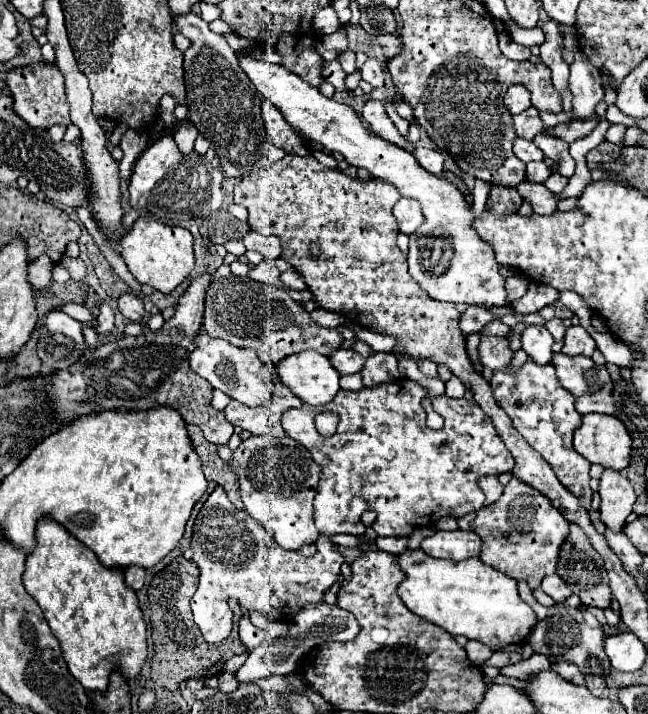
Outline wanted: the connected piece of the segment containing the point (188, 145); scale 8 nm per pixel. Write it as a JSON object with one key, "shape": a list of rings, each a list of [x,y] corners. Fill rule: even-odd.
{"shape":[[[182,121],[182,123],[178,125],[178,129],[174,131],[174,141],[176,141],[180,153],[184,153],[184,155],[194,151],[194,141],[196,141],[196,137],[198,137],[198,129],[196,129],[192,123],[186,123],[186,121]]]}

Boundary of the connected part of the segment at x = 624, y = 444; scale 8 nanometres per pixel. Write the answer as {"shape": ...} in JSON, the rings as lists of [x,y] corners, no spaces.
{"shape":[[[586,413],[582,417],[582,425],[574,431],[574,449],[586,457],[590,463],[600,463],[602,467],[610,467],[616,471],[622,471],[630,463],[630,451],[632,441],[626,433],[626,427],[622,421],[614,415],[602,415],[602,413]]]}

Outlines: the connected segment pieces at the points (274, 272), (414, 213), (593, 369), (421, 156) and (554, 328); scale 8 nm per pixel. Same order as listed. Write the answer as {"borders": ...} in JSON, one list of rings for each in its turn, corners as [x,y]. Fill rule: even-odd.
{"borders":[[[[262,261],[248,275],[252,281],[262,281],[262,283],[270,283],[270,285],[278,285],[278,287],[286,289],[286,285],[282,285],[282,281],[280,281],[280,271],[276,269],[276,265],[272,265],[268,261]]],[[[400,199],[394,205],[392,213],[398,221],[400,231],[406,233],[406,235],[412,235],[424,223],[424,213],[422,213],[420,205],[416,201],[410,201],[410,199]]],[[[554,353],[552,365],[556,367],[560,383],[576,397],[598,393],[606,383],[612,381],[604,365],[596,365],[590,357],[584,355],[572,357],[566,353]]],[[[416,147],[414,151],[412,151],[412,155],[416,157],[416,161],[426,169],[426,171],[430,171],[432,175],[440,175],[442,173],[442,169],[444,169],[444,159],[442,159],[442,155],[438,153],[438,151],[434,151],[434,149],[426,149],[426,147]]],[[[550,319],[550,321],[546,321],[546,329],[552,333],[552,337],[554,337],[556,341],[562,341],[562,339],[564,339],[566,327],[564,327],[562,319]]]]}

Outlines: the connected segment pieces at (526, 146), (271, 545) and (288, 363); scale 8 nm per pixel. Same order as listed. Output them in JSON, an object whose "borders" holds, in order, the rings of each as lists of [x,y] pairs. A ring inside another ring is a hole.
{"borders":[[[[516,139],[516,141],[514,141],[514,153],[516,153],[516,157],[522,159],[524,163],[542,161],[542,159],[544,159],[544,153],[542,153],[532,141],[526,141],[526,139]]],[[[220,485],[198,511],[194,521],[192,551],[192,559],[200,569],[200,585],[190,601],[190,607],[196,625],[210,643],[218,643],[231,633],[233,620],[228,599],[238,599],[248,613],[258,611],[272,619],[290,621],[304,605],[324,601],[324,591],[338,581],[340,565],[344,563],[344,555],[338,551],[338,545],[328,537],[318,539],[318,551],[312,557],[302,557],[296,551],[282,549],[274,541],[270,529],[262,527],[260,521],[230,503]]],[[[302,351],[302,353],[294,353],[286,359],[282,359],[278,363],[278,377],[280,381],[302,399],[302,403],[306,405],[326,405],[334,399],[334,395],[340,389],[340,373],[330,365],[326,355],[314,353],[314,351]]]]}

